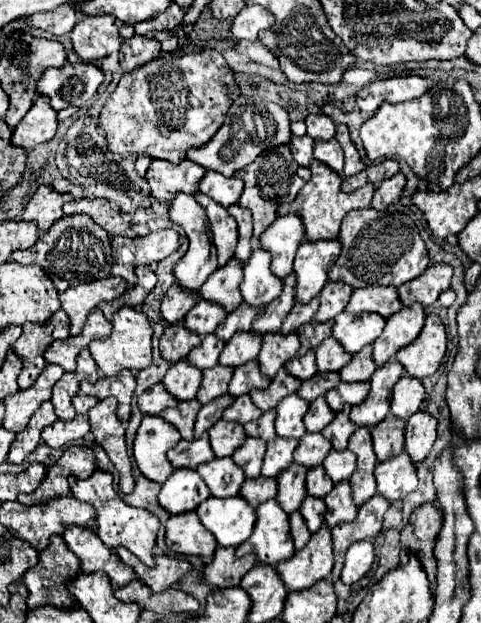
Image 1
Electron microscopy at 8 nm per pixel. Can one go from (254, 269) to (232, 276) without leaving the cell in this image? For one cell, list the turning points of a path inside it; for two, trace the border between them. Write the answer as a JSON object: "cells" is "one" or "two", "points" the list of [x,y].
{"cells":"two","points":[[243,264],[243,281],[242,283],[240,283],[239,288],[240,293],[243,297],[243,304]]}

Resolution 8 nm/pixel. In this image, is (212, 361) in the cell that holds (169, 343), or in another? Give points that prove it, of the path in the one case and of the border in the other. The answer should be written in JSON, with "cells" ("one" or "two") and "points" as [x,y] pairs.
{"cells":"two","points":[[187,360],[187,356],[190,354],[190,351],[200,346],[200,343],[202,342],[202,337]]}

